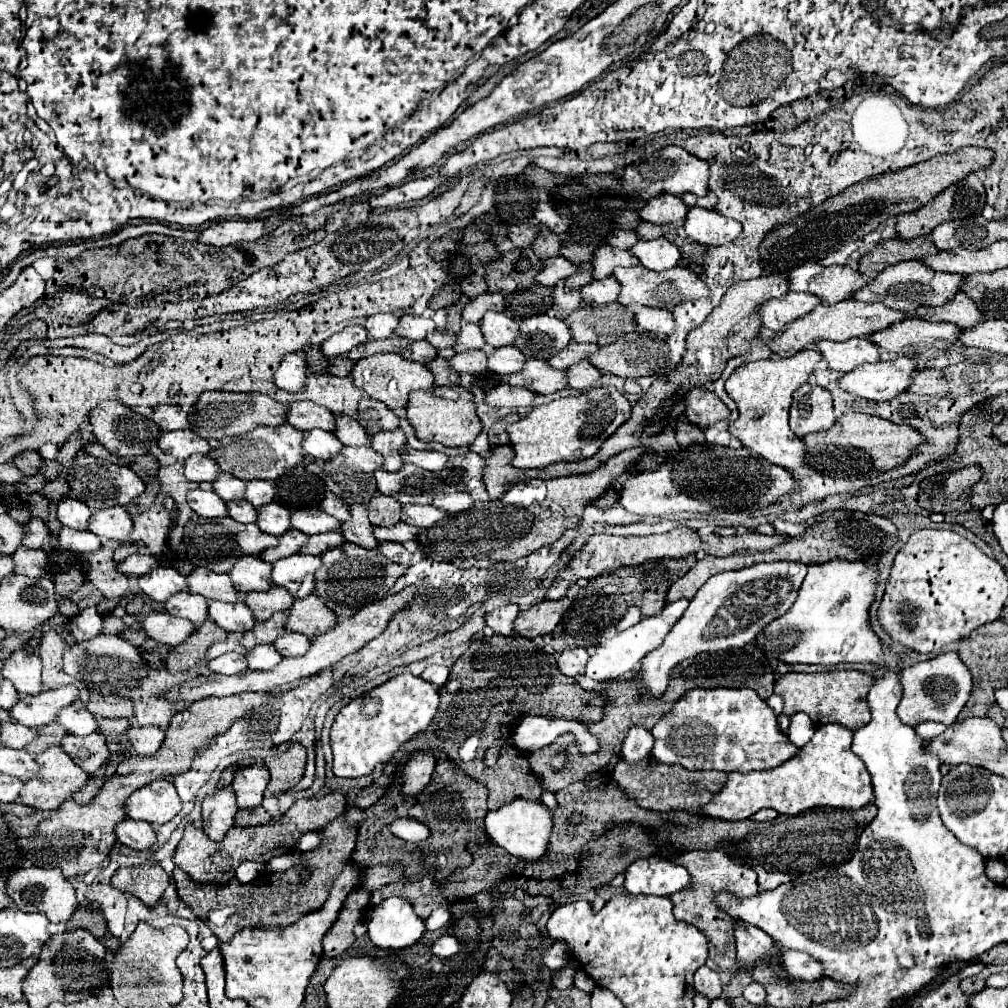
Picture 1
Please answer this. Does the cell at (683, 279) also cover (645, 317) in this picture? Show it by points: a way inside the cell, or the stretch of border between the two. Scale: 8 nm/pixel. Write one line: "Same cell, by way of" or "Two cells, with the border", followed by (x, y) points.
Two cells, with the border (633, 308), (641, 306), (652, 306), (655, 308), (662, 308), (671, 311)

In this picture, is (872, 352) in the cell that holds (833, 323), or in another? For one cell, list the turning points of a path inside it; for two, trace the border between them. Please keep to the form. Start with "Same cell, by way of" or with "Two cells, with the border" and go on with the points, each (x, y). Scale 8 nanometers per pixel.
Two cells, with the border (813, 348), (814, 343), (819, 340), (834, 340), (837, 342), (842, 342), (848, 340), (849, 338), (868, 337)

